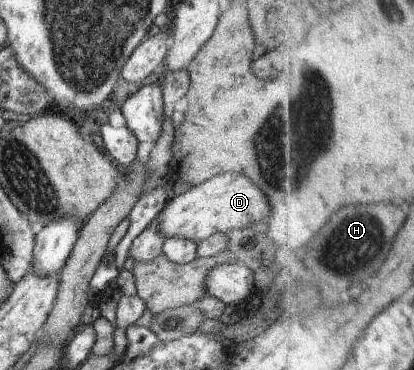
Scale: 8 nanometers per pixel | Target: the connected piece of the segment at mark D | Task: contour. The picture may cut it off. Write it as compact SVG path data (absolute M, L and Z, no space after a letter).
M219 174L215 178L193 185L186 192L168 200L166 204L154 218L164 240L170 236L178 236L198 242L215 233L248 228L249 224L255 224L255 228L259 228L269 212L269 204L263 192L249 177L241 174Z

